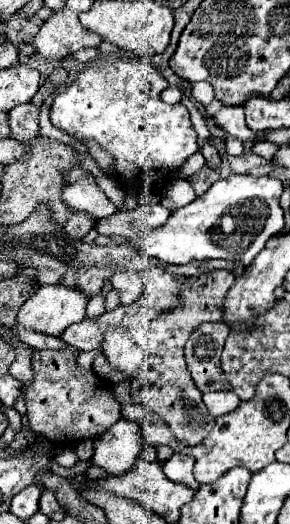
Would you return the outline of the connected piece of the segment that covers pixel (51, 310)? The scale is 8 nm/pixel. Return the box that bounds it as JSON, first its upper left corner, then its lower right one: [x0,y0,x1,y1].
[18,286,88,336]

